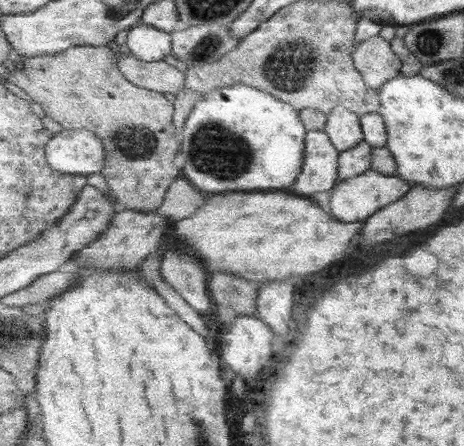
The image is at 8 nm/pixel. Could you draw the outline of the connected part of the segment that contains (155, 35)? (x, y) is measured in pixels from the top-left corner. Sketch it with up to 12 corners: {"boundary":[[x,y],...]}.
{"boundary":[[143,22],[125,44],[147,62],[170,58],[171,33]]}

